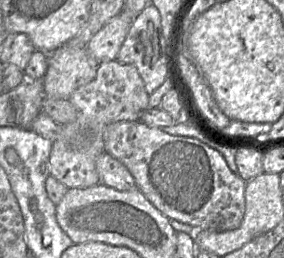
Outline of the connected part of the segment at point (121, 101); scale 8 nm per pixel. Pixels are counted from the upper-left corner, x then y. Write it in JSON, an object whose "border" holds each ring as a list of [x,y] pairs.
{"border":[[[117,60],[100,62],[95,78],[74,91],[68,99],[77,110],[77,118],[61,125],[61,134],[52,143],[50,174],[69,189],[101,184],[96,159],[105,152],[105,127],[119,121],[139,121],[141,113],[150,108],[149,97],[144,82],[133,65],[122,64]]]}

